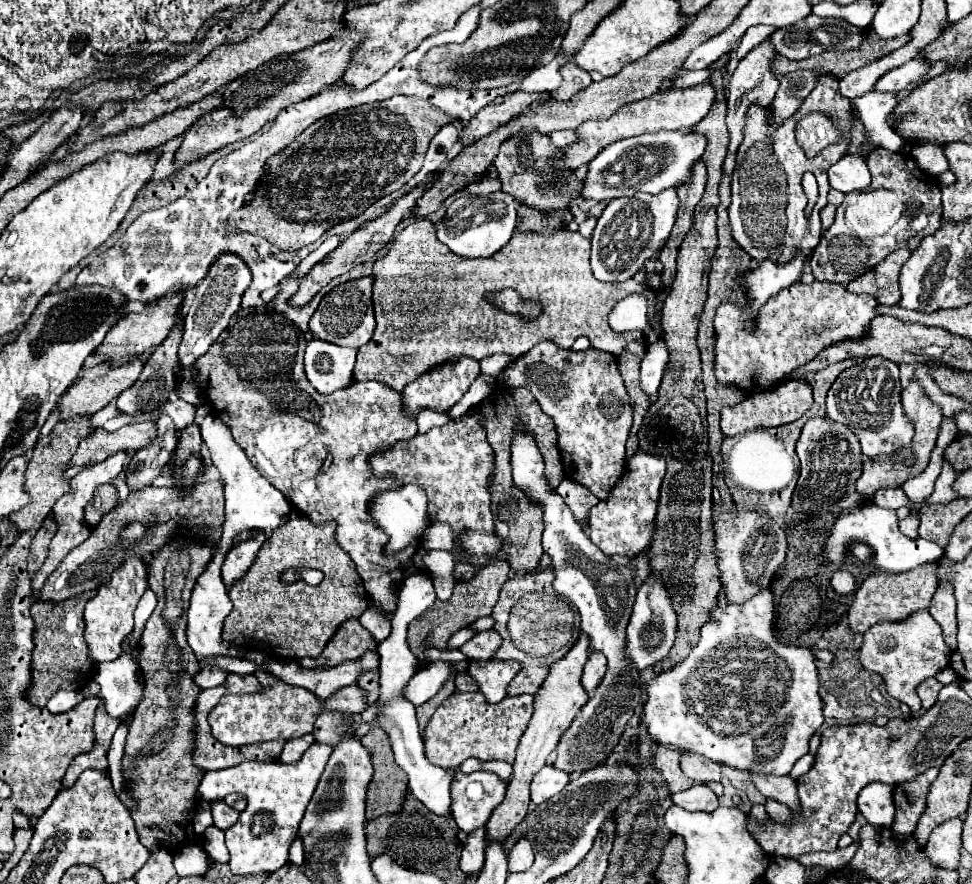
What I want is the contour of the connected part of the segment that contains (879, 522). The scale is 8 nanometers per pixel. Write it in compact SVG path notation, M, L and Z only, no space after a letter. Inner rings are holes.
M862 505L858 509L844 509L836 517L830 535L826 537L822 559L826 563L836 563L836 565L844 563L846 555L850 553L848 549L852 543L866 543L870 549L874 549L872 563L874 563L874 571L880 571L880 573L904 573L914 567L934 563L944 555L942 547L938 547L926 539L918 537L914 541L914 539L908 539L906 535L902 535L898 529L896 513L892 509L882 509L878 505Z

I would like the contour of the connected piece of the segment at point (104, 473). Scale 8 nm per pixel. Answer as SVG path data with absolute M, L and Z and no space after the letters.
M118 451L114 453L112 457L108 457L106 461L100 461L100 463L94 463L90 467L84 467L76 477L70 479L70 491L66 495L62 495L58 499L58 503L54 505L54 519L58 523L58 531L50 543L50 553L48 553L48 559L44 561L44 565L38 569L36 573L36 579L32 581L32 591L38 593L38 589L42 589L42 581L46 581L46 577L60 565L60 561L70 553L70 549L74 549L76 545L80 545L82 541L86 541L86 537L90 537L92 529L90 525L86 525L82 513L84 513L84 507L86 503L92 499L92 493L98 485L102 483L112 483L112 479L124 469L124 461L126 461L126 451Z

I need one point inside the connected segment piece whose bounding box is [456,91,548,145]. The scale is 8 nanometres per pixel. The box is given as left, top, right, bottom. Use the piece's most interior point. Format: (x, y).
(502, 109)

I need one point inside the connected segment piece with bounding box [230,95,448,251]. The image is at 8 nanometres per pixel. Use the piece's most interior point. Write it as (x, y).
(325, 177)

